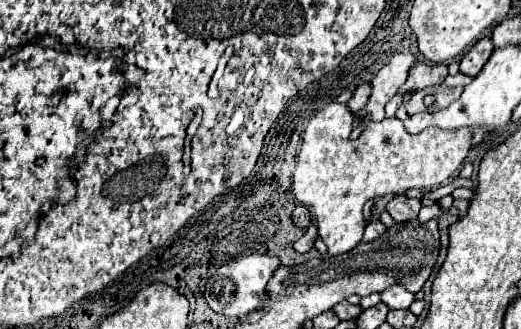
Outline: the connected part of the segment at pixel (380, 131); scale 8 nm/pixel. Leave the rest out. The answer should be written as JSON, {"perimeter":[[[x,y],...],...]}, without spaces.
{"perimeter":[[[329,103],[321,111],[315,113],[315,117],[309,121],[305,133],[301,151],[297,155],[297,169],[293,173],[293,193],[299,203],[303,203],[315,217],[319,227],[319,237],[329,249],[329,255],[341,255],[351,251],[363,237],[365,219],[363,219],[363,205],[367,201],[373,201],[383,195],[397,195],[405,193],[409,189],[423,189],[429,191],[441,183],[447,183],[463,165],[463,159],[467,157],[471,149],[473,135],[463,129],[461,133],[449,133],[441,129],[425,129],[423,133],[411,135],[405,131],[403,123],[397,117],[385,117],[383,121],[375,123],[369,119],[369,115],[363,117],[363,133],[359,139],[351,141],[355,115],[345,103]]]}

